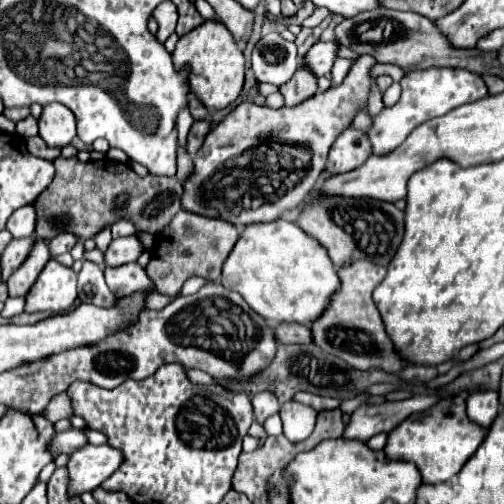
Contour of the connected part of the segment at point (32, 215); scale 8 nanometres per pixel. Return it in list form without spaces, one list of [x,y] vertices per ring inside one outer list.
[[[32,204],[16,210],[12,214],[12,218],[8,220],[6,230],[14,236],[14,238],[24,238],[24,236],[32,236],[36,228],[36,210]]]

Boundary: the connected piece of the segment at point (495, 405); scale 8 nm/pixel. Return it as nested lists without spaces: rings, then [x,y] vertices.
[[[478,390],[468,394],[466,398],[468,418],[480,424],[482,428],[488,428],[492,424],[492,420],[498,416],[498,408],[500,408],[498,392],[492,392],[492,390]]]

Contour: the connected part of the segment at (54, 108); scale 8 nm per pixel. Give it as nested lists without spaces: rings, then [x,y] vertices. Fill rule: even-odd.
[[[58,102],[44,106],[38,128],[40,138],[52,148],[64,148],[76,138],[76,118],[64,104]]]

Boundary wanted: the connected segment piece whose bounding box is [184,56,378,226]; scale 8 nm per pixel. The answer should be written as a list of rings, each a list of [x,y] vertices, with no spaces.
[[[360,56],[352,62],[340,86],[330,86],[326,92],[316,92],[298,106],[270,108],[254,102],[240,102],[204,140],[204,146],[194,158],[194,174],[184,182],[184,208],[208,218],[220,218],[236,226],[248,226],[258,222],[272,222],[284,212],[300,208],[306,196],[316,188],[326,168],[328,150],[334,140],[350,128],[358,112],[368,106],[370,90],[374,84],[372,68],[376,58]]]

